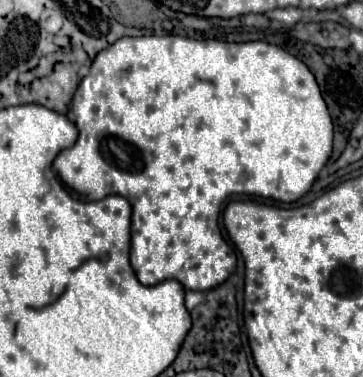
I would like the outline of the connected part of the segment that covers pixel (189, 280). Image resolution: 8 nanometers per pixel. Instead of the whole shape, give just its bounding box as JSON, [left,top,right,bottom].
[52,35,332,291]

